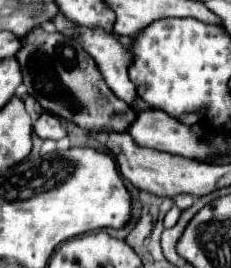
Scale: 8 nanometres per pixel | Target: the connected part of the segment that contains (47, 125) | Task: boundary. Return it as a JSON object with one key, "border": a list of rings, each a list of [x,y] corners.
{"border":[[[44,112],[36,122],[34,122],[34,132],[42,138],[42,140],[60,140],[66,136],[66,130],[60,122],[58,116]]]}

